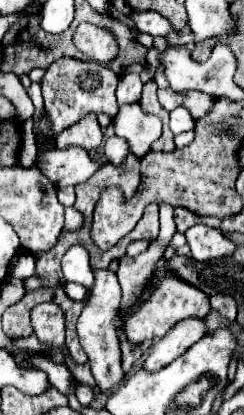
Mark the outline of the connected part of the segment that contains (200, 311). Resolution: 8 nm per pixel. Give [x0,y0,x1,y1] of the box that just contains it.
[124,261,210,343]

